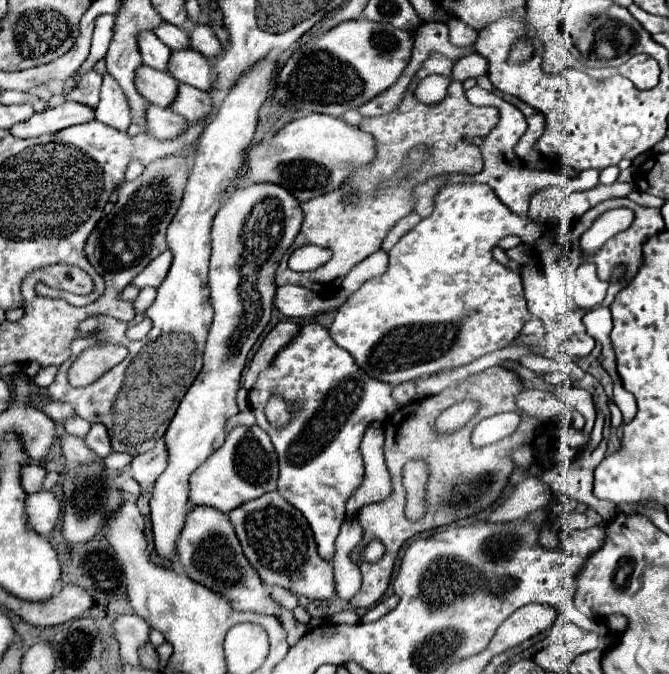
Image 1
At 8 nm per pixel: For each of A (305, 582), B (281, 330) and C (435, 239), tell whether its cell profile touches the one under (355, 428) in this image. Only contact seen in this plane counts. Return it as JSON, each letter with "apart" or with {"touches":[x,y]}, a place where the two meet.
{"A":{"touches":[307,523]},"B":{"touches":[275,356]},"C":{"touches":[355,362]}}

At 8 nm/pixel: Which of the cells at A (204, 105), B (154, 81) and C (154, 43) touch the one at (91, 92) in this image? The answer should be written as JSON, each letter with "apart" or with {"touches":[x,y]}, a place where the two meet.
{"A":"apart","B":"apart","C":"apart"}

